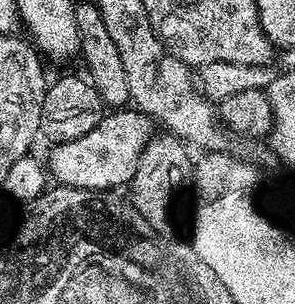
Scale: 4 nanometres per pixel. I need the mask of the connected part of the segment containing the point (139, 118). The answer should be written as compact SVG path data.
M118 108L103 113L100 124L96 124L92 132L84 132L84 136L76 140L49 147L49 173L55 183L77 190L118 190L129 187L136 164L155 130L154 119L137 108Z

